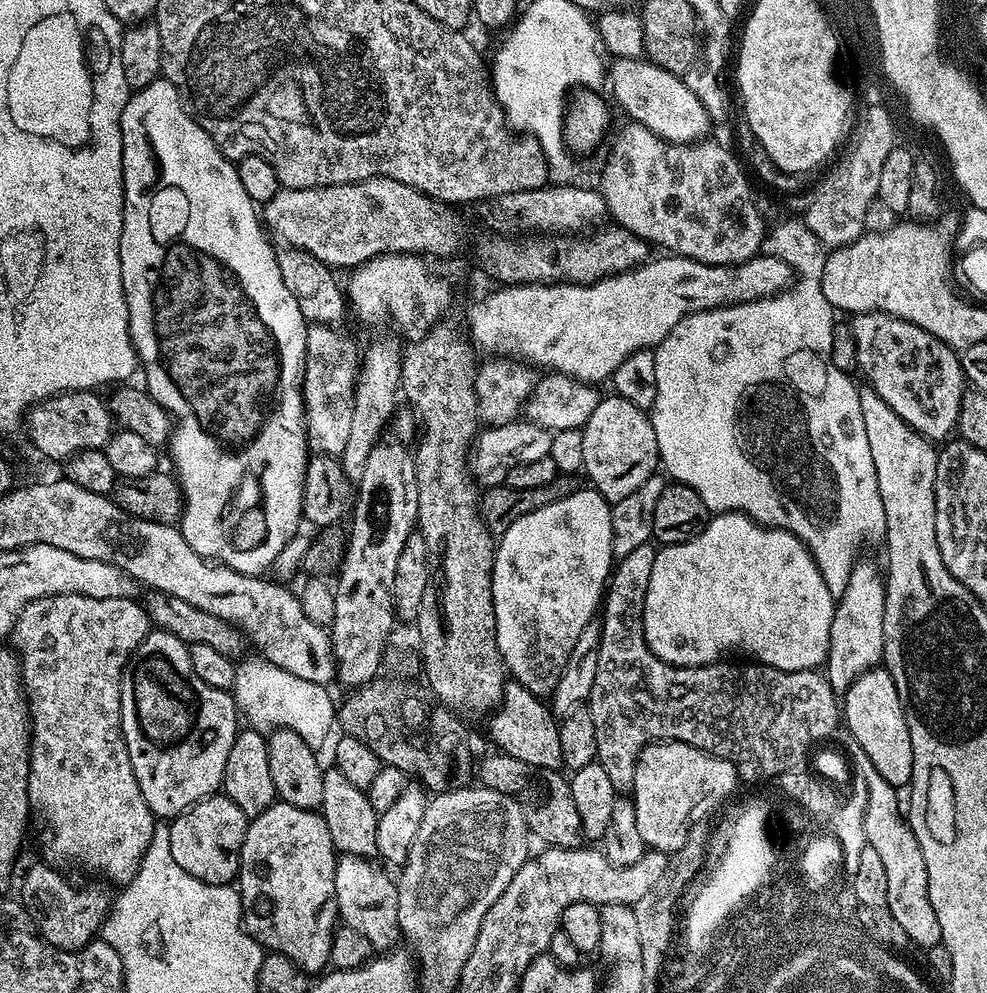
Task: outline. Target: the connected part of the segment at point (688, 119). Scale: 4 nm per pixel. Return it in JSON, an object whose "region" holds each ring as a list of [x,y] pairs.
{"region":[[[647,58],[613,59],[606,80],[609,85],[612,83],[612,96],[628,115],[627,119],[646,126],[646,130],[658,134],[658,138],[669,140],[671,144],[694,144],[709,135],[710,121],[702,102],[698,102],[687,83],[670,70],[662,70]]]}

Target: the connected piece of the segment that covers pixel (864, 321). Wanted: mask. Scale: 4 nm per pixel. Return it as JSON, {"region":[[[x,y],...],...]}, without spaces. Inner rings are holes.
{"region":[[[857,312],[851,319],[856,367],[859,375],[868,379],[865,380],[867,387],[873,388],[878,398],[882,398],[882,402],[886,402],[886,406],[890,406],[890,410],[894,410],[894,414],[918,434],[933,442],[947,441],[957,431],[958,414],[966,391],[957,349],[942,342],[942,338],[934,338],[930,330],[922,330],[922,326],[914,326],[914,322],[906,322],[889,312]]]}

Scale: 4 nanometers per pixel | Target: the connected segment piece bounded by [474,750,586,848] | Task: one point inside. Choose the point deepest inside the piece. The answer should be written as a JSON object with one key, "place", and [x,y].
{"place":[546,797]}

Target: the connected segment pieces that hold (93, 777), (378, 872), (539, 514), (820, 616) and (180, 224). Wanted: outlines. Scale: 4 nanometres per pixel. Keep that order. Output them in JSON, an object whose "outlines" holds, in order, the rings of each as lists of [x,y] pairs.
{"outlines":[[[[58,594],[43,596],[32,600],[20,611],[10,633],[10,644],[22,657],[24,674],[24,691],[28,693],[28,707],[32,710],[32,753],[30,754],[30,778],[28,779],[28,802],[33,809],[40,811],[44,824],[48,827],[48,852],[51,859],[65,860],[68,864],[81,864],[84,868],[93,868],[105,876],[105,881],[113,880],[117,886],[123,886],[134,878],[140,860],[150,846],[150,838],[156,829],[156,820],[148,809],[146,798],[142,798],[142,790],[138,786],[138,778],[134,778],[134,766],[130,766],[130,754],[126,750],[126,742],[122,734],[122,710],[120,709],[120,677],[128,659],[134,654],[136,647],[149,634],[150,621],[148,611],[143,603],[126,598],[90,598],[82,594]]],[[[346,855],[337,859],[334,870],[334,894],[339,923],[350,930],[358,930],[358,934],[362,934],[366,942],[370,942],[373,950],[391,949],[395,945],[392,943],[401,939],[396,882],[383,870],[385,871],[375,859]]],[[[591,486],[581,487],[572,492],[566,498],[555,500],[553,504],[542,506],[522,518],[518,518],[505,530],[504,535],[499,537],[496,544],[496,561],[492,567],[492,601],[496,607],[496,641],[500,651],[500,659],[504,661],[504,667],[514,675],[515,683],[526,686],[534,695],[544,698],[556,688],[558,678],[566,666],[566,658],[570,658],[570,650],[574,650],[574,642],[578,642],[578,634],[582,634],[582,626],[590,622],[597,615],[605,595],[606,585],[609,582],[610,573],[614,568],[612,555],[612,504],[604,499],[604,495]]],[[[722,512],[713,515],[701,532],[681,544],[661,547],[654,558],[649,588],[646,590],[644,608],[645,641],[648,648],[664,663],[674,667],[702,667],[715,664],[725,658],[747,658],[757,664],[765,664],[783,672],[811,672],[819,669],[828,659],[830,646],[830,622],[834,622],[836,600],[830,594],[810,550],[797,536],[781,528],[765,528],[763,524],[744,515],[742,512]]],[[[155,80],[150,82],[150,86],[137,88],[129,95],[122,110],[120,133],[124,167],[124,225],[120,239],[120,265],[124,301],[128,307],[128,329],[142,372],[144,368],[143,383],[146,390],[168,411],[174,421],[170,437],[172,464],[176,467],[175,475],[184,489],[185,502],[184,516],[178,527],[186,542],[190,542],[192,549],[204,559],[225,564],[242,574],[258,576],[271,569],[274,558],[282,554],[282,546],[293,540],[298,532],[296,527],[302,524],[304,469],[308,467],[310,459],[308,433],[302,419],[306,338],[310,324],[304,319],[294,294],[290,294],[278,270],[277,249],[272,248],[273,241],[262,223],[258,205],[252,201],[250,194],[246,194],[246,190],[242,190],[242,178],[238,178],[236,164],[223,156],[210,134],[198,126],[181,100],[180,91],[169,80]]]]}

